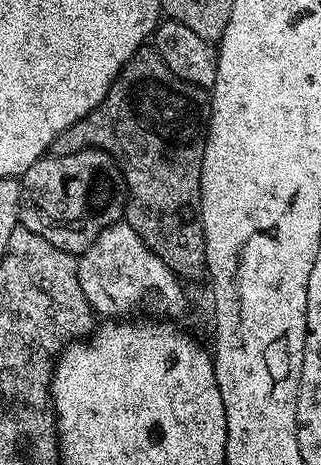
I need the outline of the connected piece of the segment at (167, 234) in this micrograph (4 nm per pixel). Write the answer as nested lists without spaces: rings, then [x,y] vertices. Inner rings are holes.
[[[143,46],[120,69],[101,106],[61,132],[48,152],[63,156],[85,148],[100,148],[109,154],[122,171],[132,201],[125,223],[140,234],[175,276],[189,282],[207,275],[200,178],[209,122],[207,93],[176,78],[153,47]],[[150,128],[158,128],[158,132]]]

